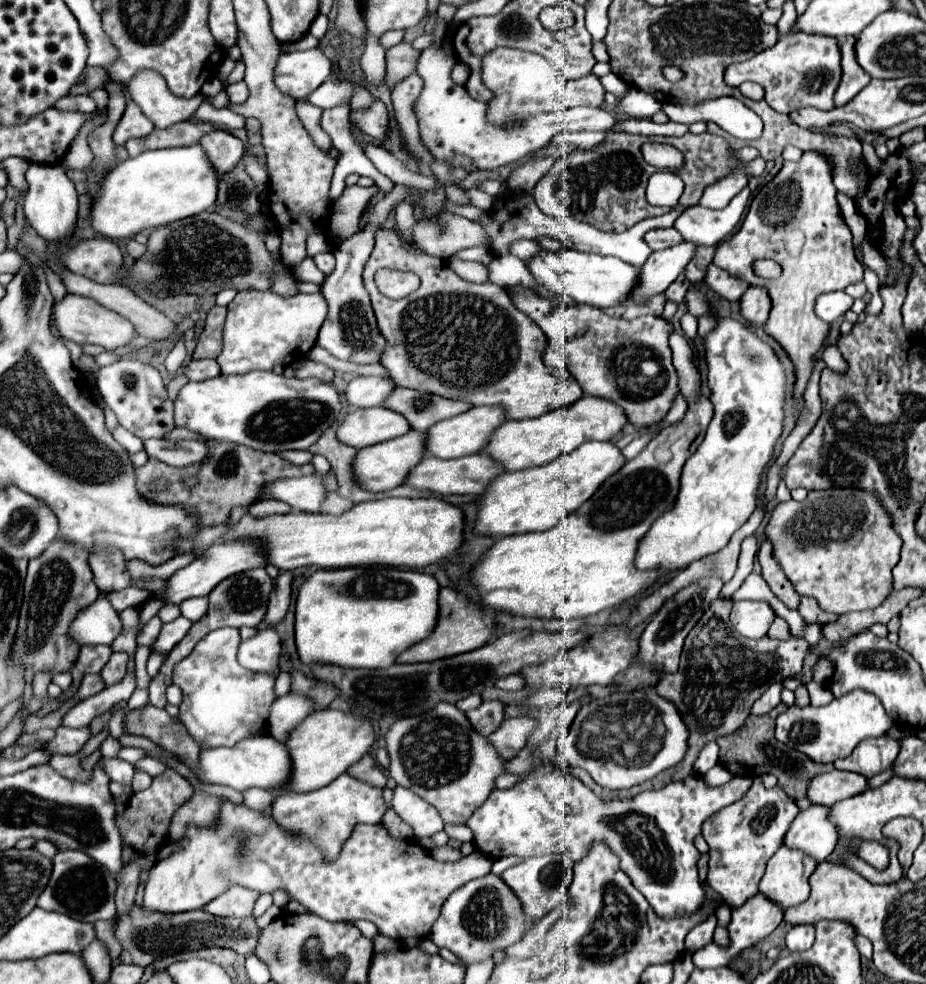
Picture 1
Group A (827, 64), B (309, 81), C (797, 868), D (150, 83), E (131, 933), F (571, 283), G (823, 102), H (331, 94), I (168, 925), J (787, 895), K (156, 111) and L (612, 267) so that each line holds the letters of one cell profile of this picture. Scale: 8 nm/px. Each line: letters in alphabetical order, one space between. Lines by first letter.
A G
B
C J
D K
E I
F L
H

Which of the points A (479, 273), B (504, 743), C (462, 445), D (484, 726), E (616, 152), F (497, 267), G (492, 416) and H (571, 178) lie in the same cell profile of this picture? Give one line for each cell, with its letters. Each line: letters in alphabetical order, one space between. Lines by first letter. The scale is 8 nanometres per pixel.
A
B
C G
D
E H
F

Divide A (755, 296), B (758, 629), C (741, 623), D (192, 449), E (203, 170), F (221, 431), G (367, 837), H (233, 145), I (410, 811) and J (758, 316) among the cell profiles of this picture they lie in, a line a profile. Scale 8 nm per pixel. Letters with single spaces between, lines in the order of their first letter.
A J
B C
D
E
F
G
H
I

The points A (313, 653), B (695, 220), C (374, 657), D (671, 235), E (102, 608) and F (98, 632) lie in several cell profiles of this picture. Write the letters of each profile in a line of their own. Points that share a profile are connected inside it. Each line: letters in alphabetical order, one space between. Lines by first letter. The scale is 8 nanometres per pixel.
A C
B
D
E F

